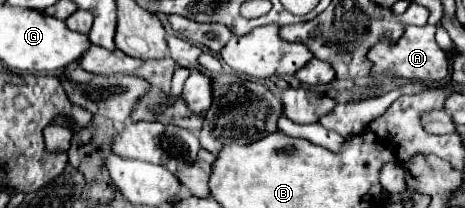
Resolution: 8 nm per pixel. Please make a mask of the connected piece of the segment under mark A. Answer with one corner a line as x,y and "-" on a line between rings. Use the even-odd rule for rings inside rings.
433,25
407,27
405,35
397,43
391,43
391,45
389,43
379,43
369,51
367,57
373,61
375,77
399,75
399,77
405,77
405,79
411,79
411,81
437,83
437,81
445,81
447,75
449,75
447,57
435,41
435,27

